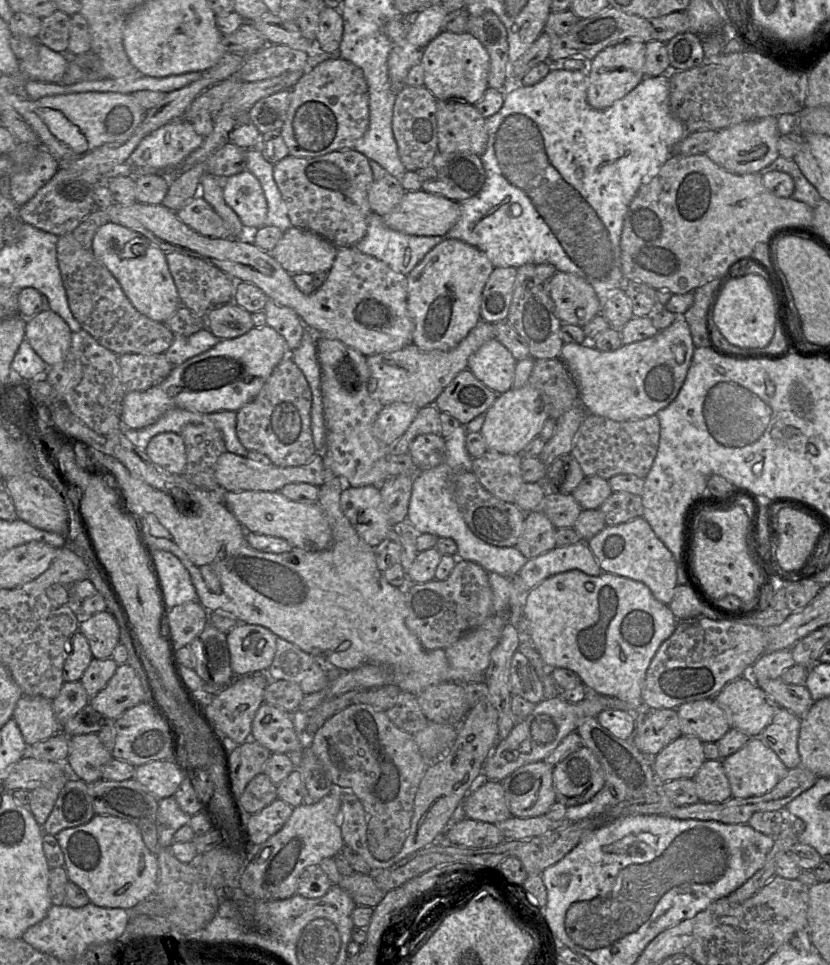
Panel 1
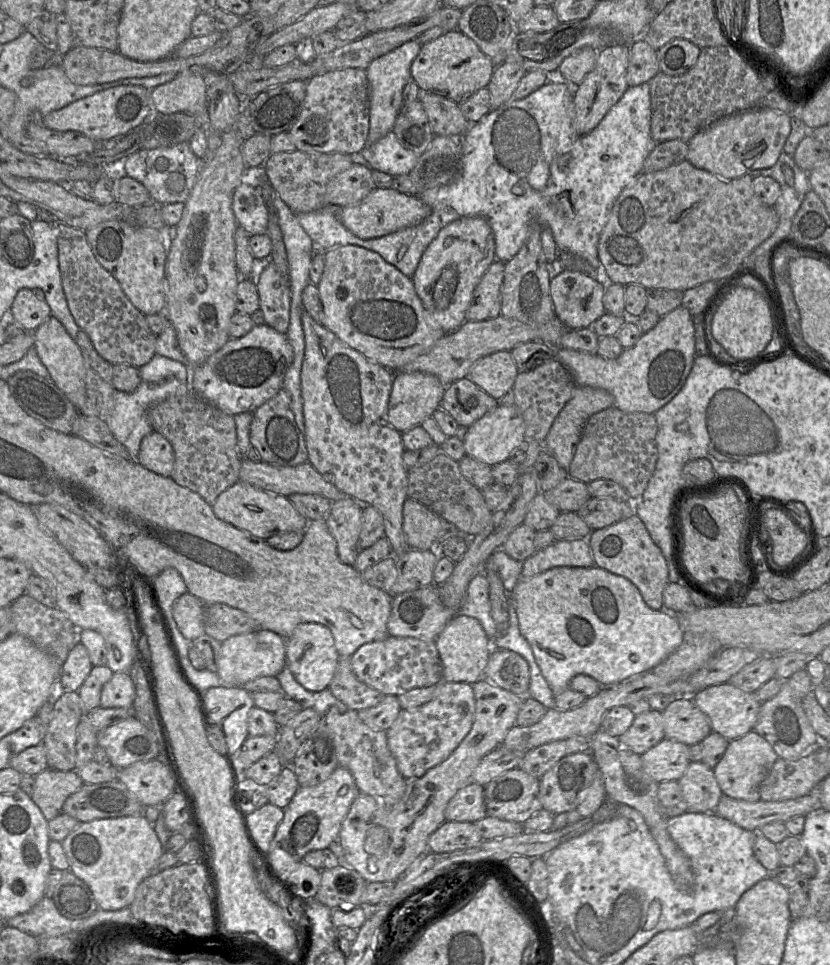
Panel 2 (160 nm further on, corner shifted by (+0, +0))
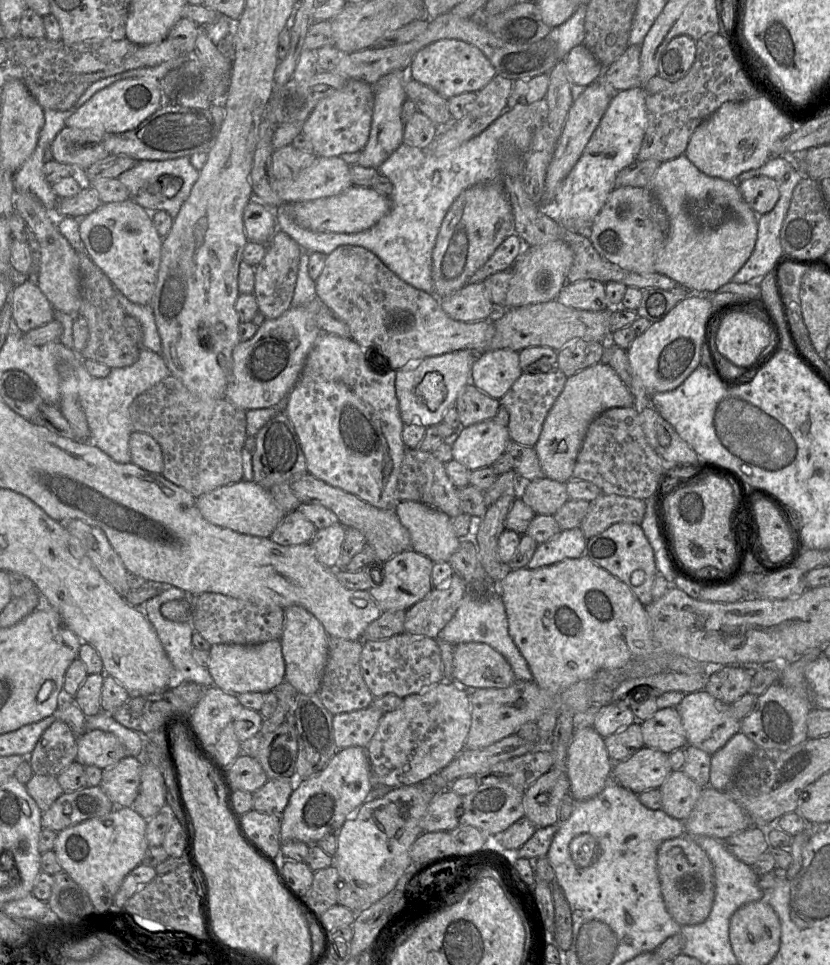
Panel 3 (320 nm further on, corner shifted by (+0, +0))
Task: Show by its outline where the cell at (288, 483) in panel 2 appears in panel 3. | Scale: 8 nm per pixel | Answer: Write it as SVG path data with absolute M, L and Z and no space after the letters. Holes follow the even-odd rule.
M310 473L295 480L291 484L291 490L301 503L320 504L335 513L340 524L362 532L367 544L375 551L375 563L385 563L390 558L411 549L409 531L401 525L395 511L374 507L353 494L317 479Z

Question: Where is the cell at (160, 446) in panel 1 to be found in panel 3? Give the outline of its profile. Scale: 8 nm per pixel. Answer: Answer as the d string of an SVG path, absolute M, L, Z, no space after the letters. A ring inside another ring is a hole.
M133 431L129 438L131 463L156 474L162 474L164 468L160 445L147 433Z

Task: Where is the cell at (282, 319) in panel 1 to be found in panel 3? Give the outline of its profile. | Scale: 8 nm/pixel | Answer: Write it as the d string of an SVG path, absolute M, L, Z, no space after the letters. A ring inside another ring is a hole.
M277 229L267 243L266 254L255 266L254 295L259 312L265 319L275 319L286 312L292 304L302 248L284 231Z

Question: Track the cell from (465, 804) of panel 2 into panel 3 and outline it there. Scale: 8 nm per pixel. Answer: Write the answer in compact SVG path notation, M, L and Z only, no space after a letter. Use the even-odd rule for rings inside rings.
M450 789L437 793L421 820L422 832L452 831L460 825L463 796Z

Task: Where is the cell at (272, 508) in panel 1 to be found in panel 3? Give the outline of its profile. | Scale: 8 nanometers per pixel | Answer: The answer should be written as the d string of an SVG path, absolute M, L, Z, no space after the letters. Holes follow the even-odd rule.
M240 481L221 486L196 497L202 516L209 522L233 531L257 537L270 537L285 517L270 492L254 481Z

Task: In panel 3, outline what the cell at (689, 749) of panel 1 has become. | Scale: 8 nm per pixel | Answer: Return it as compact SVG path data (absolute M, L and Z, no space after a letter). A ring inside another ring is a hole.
M644 746L629 758L613 765L611 779L635 794L658 788L672 772L669 754Z

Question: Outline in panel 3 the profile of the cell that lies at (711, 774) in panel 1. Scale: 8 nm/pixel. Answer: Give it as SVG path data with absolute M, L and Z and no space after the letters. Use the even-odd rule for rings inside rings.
M680 769L672 771L659 789L662 796L662 810L673 818L685 821L692 812L703 787Z

